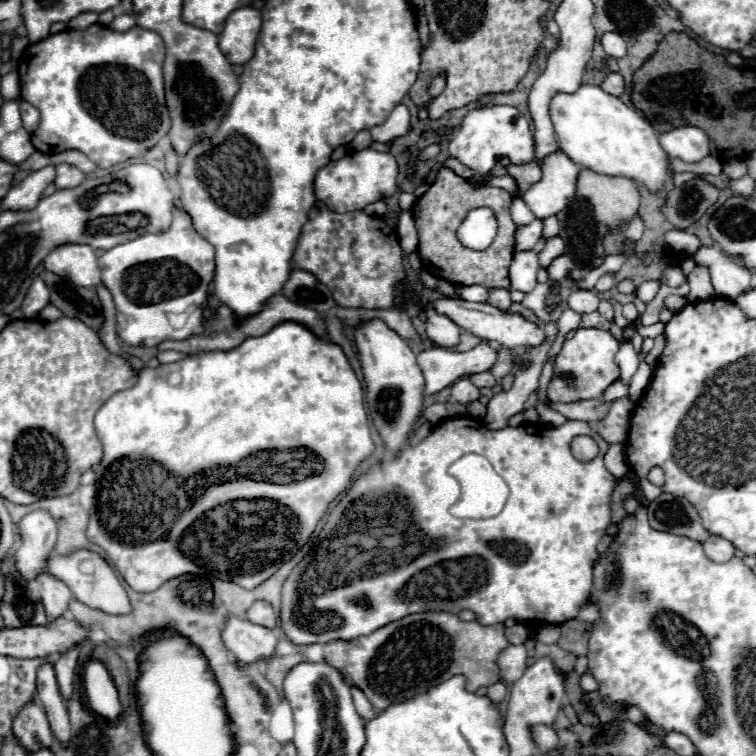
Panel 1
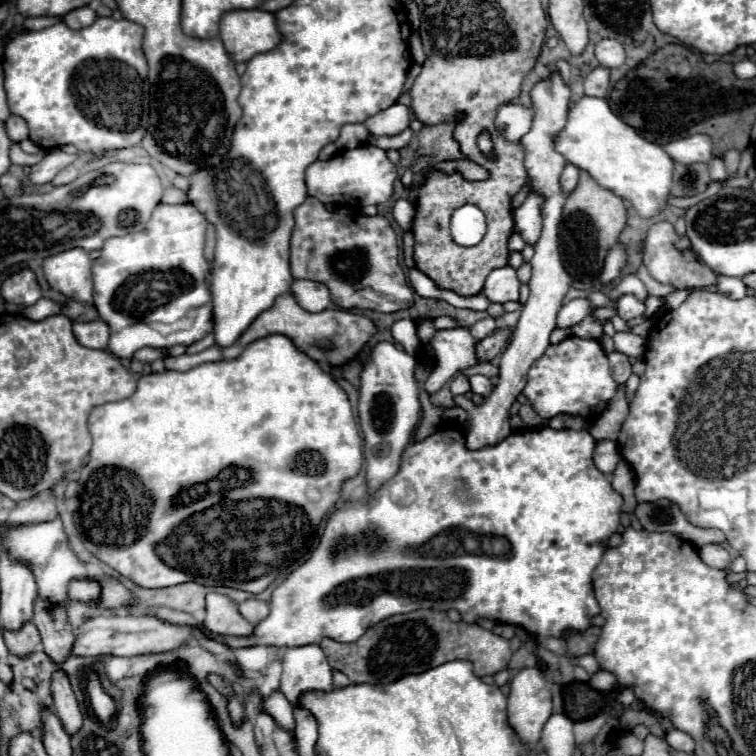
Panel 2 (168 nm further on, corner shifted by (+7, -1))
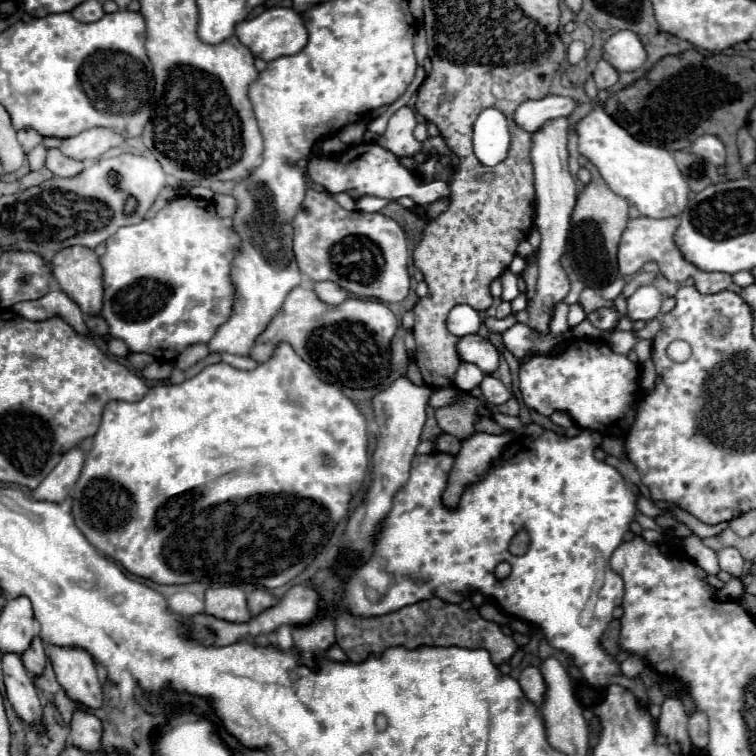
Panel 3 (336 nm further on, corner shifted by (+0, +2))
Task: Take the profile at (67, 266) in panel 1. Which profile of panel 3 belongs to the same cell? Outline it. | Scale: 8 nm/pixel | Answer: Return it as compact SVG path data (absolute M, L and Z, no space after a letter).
M71 246L51 260L53 276L61 290L79 304L85 314L99 314L103 304L103 280L97 254L85 246Z

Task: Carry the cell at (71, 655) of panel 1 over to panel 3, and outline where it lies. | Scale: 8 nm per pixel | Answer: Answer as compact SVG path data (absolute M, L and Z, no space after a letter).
M75 708L73 718L71 718L71 744L85 750L85 752L95 752L99 748L101 740L101 722L97 716L83 708Z

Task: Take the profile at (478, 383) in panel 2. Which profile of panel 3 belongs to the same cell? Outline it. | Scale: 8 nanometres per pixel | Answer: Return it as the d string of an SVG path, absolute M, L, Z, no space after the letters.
M487 374L485 378L483 378L483 382L481 382L481 392L483 392L483 398L487 400L487 402L491 402L491 404L505 404L513 394L503 386L503 382L501 380L497 380L495 376L491 376L491 374Z

